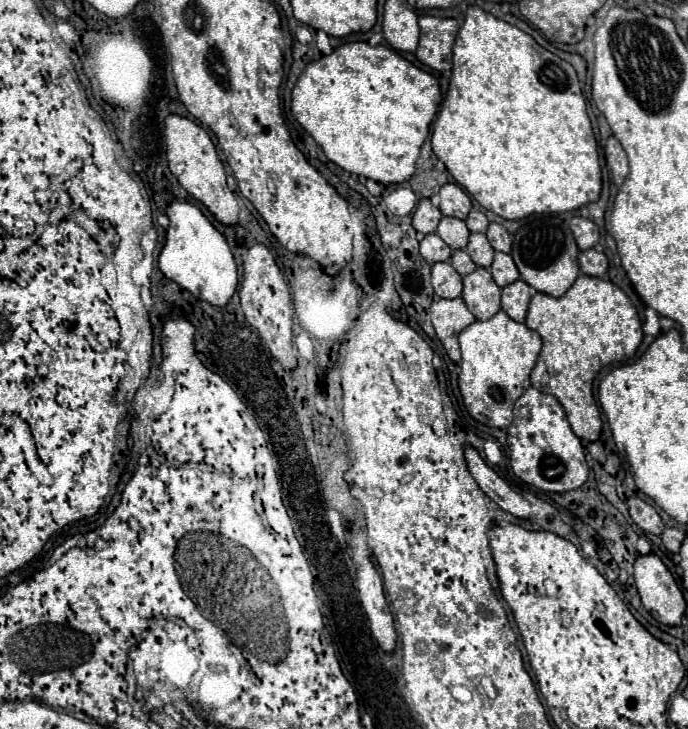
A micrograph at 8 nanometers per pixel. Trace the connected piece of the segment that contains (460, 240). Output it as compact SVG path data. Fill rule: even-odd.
M441 218L441 224L437 226L437 234L445 244L449 244L453 250L461 250L467 246L467 240L471 236L469 228L465 226L463 220L457 218Z

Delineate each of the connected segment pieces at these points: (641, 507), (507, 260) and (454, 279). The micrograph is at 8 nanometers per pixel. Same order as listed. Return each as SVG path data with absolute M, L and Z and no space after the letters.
M629 498L627 500L627 506L629 506L629 514L631 514L633 522L641 530L651 532L651 534L657 534L657 536L663 534L663 530L665 530L663 518L657 514L657 510L651 504L647 504L641 498Z
M497 252L495 254L495 262L493 262L493 266L489 270L491 270L491 276L493 276L493 280L495 280L495 284L499 288L505 288L507 284L519 280L519 272L517 272L517 268L515 268L515 264L513 264L509 254Z
M449 262L433 264L433 288L437 298L461 298L463 278Z

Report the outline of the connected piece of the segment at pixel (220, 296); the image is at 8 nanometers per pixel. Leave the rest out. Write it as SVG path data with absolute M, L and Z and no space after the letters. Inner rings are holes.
M183 200L173 202L167 208L167 214L171 218L171 226L167 230L167 244L157 260L159 270L167 280L191 292L195 298L223 308L239 286L237 266L227 240L223 238L223 234L217 232L217 228L195 204Z

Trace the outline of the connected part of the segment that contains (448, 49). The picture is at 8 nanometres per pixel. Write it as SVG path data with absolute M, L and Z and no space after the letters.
M421 16L421 40L417 58L433 70L453 70L453 44L459 34L459 22L453 18Z

